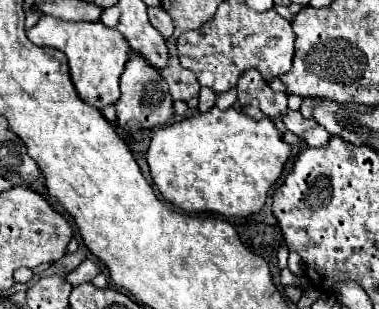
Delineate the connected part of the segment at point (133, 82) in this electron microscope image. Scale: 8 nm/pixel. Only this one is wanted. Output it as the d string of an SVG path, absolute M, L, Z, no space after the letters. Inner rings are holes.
M131 52L131 58L125 66L125 72L121 74L121 98L115 104L117 110L117 124L123 130L143 130L153 126L165 126L173 118L173 98L167 90L165 80L161 78L161 72L151 68L139 54Z

